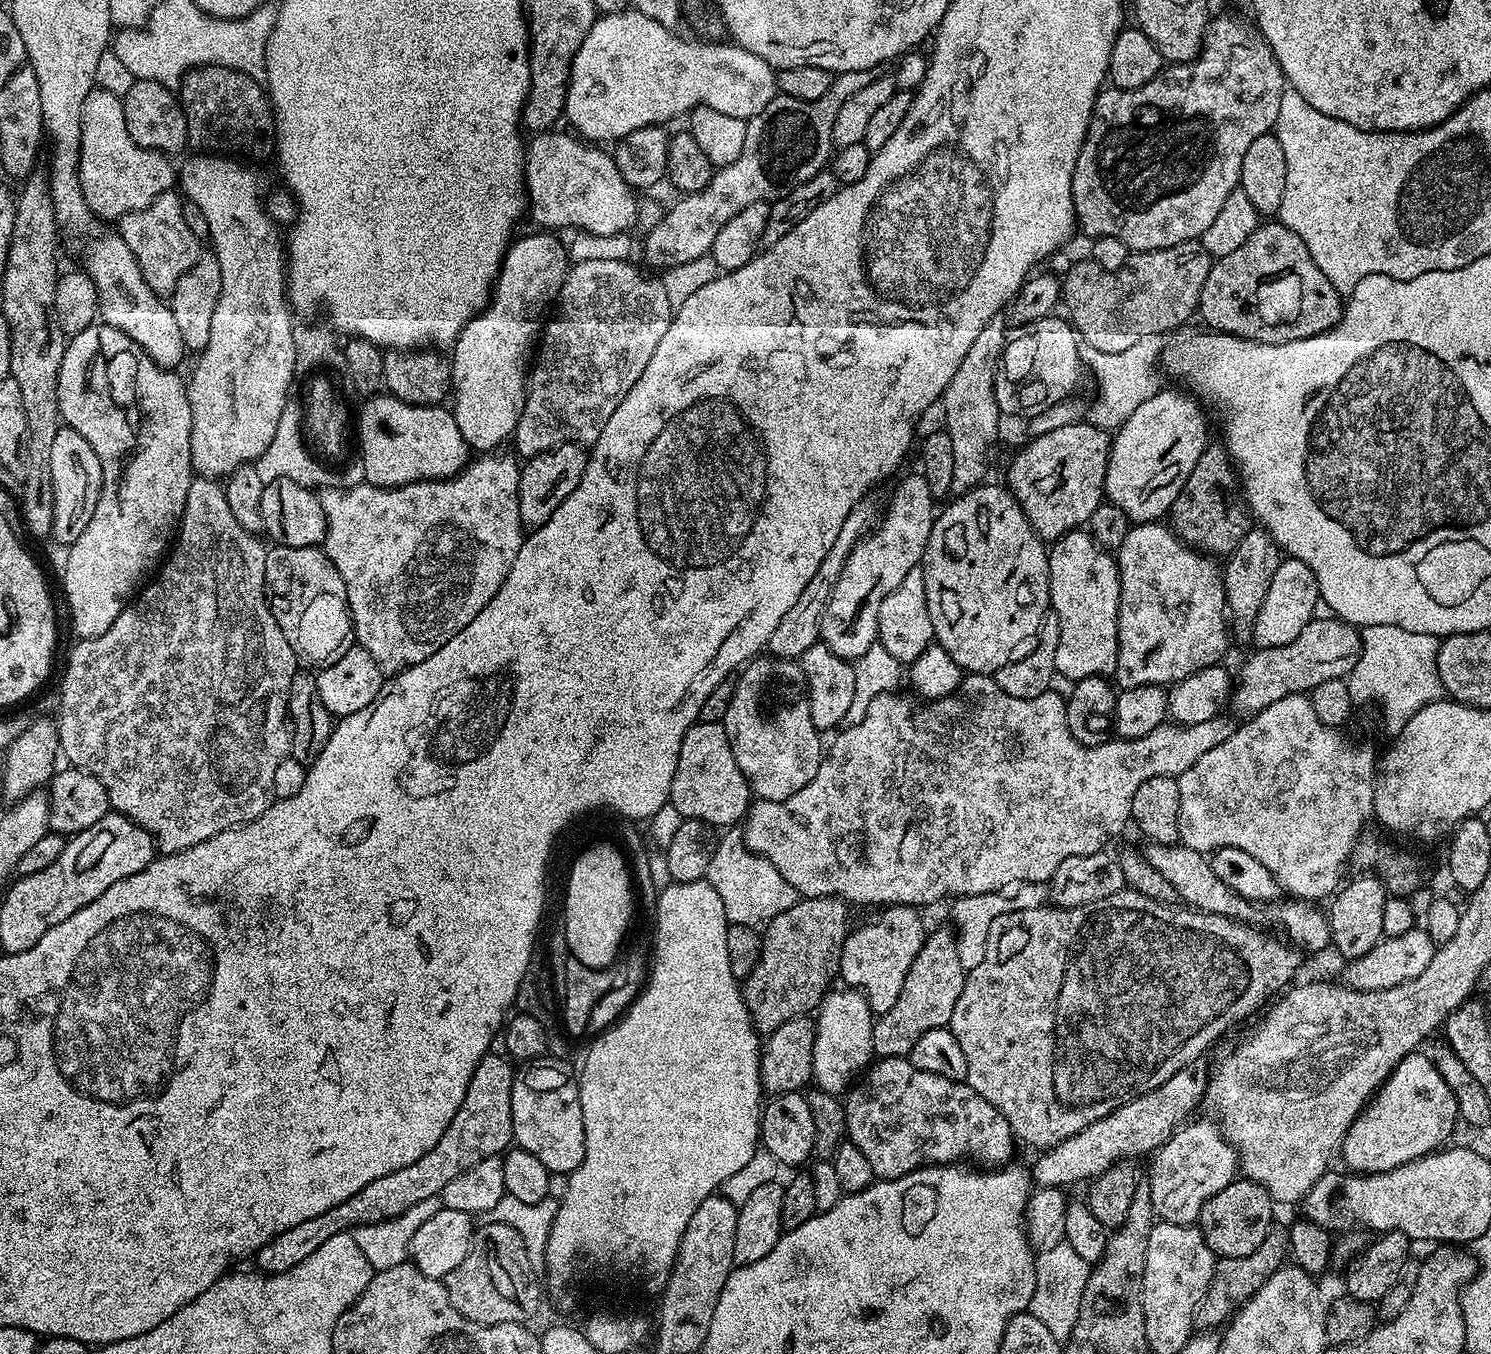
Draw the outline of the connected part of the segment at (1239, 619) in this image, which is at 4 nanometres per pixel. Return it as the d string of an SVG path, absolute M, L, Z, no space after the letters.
M1259 526L1249 527L1242 542L1238 542L1231 556L1227 557L1222 568L1224 606L1235 643L1237 640L1238 643L1247 645L1251 641L1252 627L1258 618L1258 610L1262 610L1262 602L1266 602L1266 590L1270 590L1270 582L1278 570L1281 559L1280 547L1274 543L1272 535Z

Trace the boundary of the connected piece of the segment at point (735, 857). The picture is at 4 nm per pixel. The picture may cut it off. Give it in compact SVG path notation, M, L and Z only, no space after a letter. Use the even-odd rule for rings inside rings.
M721 839L714 850L714 858L710 858L710 870L706 877L708 884L718 890L718 898L722 898L722 906L726 910L726 918L729 924L741 924L759 929L761 926L767 926L779 912L790 910L798 899L798 893L782 874L764 856L759 856L757 852L751 852L743 842L743 839L736 840Z

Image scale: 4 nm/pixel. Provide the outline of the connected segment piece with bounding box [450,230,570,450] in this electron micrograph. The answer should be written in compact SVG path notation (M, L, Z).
M544 230L537 233L537 236L524 236L521 240L519 237L504 253L504 262L494 281L494 291L484 311L469 320L450 352L454 400L456 396L454 415L464 440L474 450L496 450L507 436L509 439L515 433L518 418L524 409L524 400L528 397L528 367L534 356L534 345L542 332L544 311L551 300L553 303L559 297L560 287L568 276L570 257L565 241L556 237L559 235Z

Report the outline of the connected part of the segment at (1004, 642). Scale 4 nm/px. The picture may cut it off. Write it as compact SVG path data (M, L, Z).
M985 482L972 488L969 492L957 495L955 499L956 501L954 501L941 516L939 513L939 515L933 519L930 538L926 542L926 550L924 551L924 559L922 561L924 585L926 586L926 606L930 610L932 634L939 648L946 650L946 654L950 654L950 658L954 658L954 662L965 673L978 676L992 676L999 668L1006 666L1008 661L1017 655L1018 649L1016 649L1016 647L1018 647L1027 636L1035 637L1037 633L1039 633L1042 618L1045 612L1049 611L1049 549L1046 547L1045 541L1041 540L1040 535L1030 526L1026 514L1020 509L1020 504L1012 497L1012 493L1008 491L1007 487L1000 485L999 488L996 484Z

